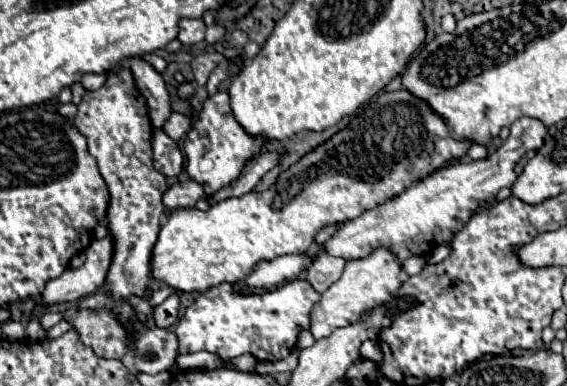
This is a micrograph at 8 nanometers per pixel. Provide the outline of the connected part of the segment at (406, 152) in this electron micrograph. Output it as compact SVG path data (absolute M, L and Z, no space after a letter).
M406 89L380 93L380 99L372 101L362 111L362 115L356 115L356 119L352 119L346 129L342 129L328 143L320 145L310 155L302 157L296 165L286 169L278 177L278 183L268 191L250 191L242 197L230 197L212 205L208 211L196 208L170 211L152 251L152 277L170 285L176 291L186 293L204 293L224 281L236 283L248 277L248 273L252 273L252 269L260 261L272 261L280 255L306 253L308 247L314 243L314 235L318 233L318 229L326 225L344 223L346 219L354 219L362 211L372 209L388 201L390 197L396 197L414 181L414 169L416 179L426 177L452 157L460 159L462 155L466 155L470 145L472 143L468 141L454 141L444 119L438 117L422 99L410 95Z

